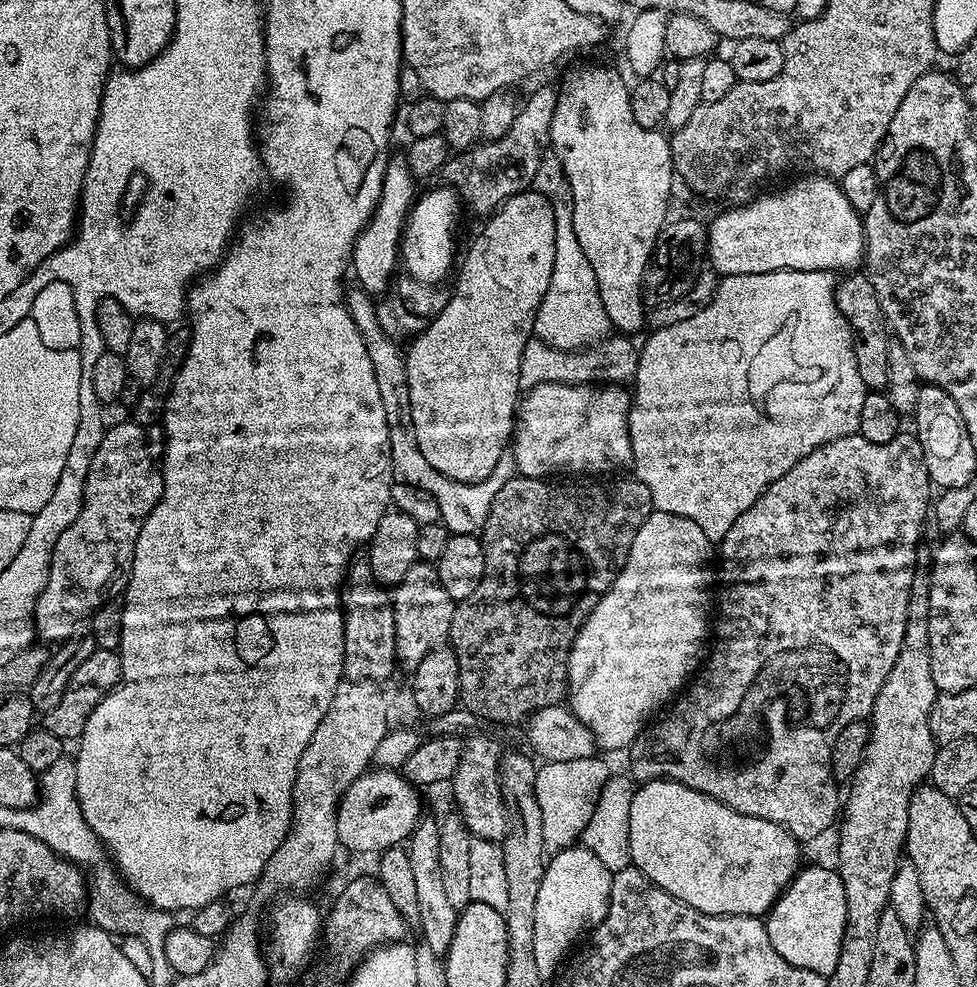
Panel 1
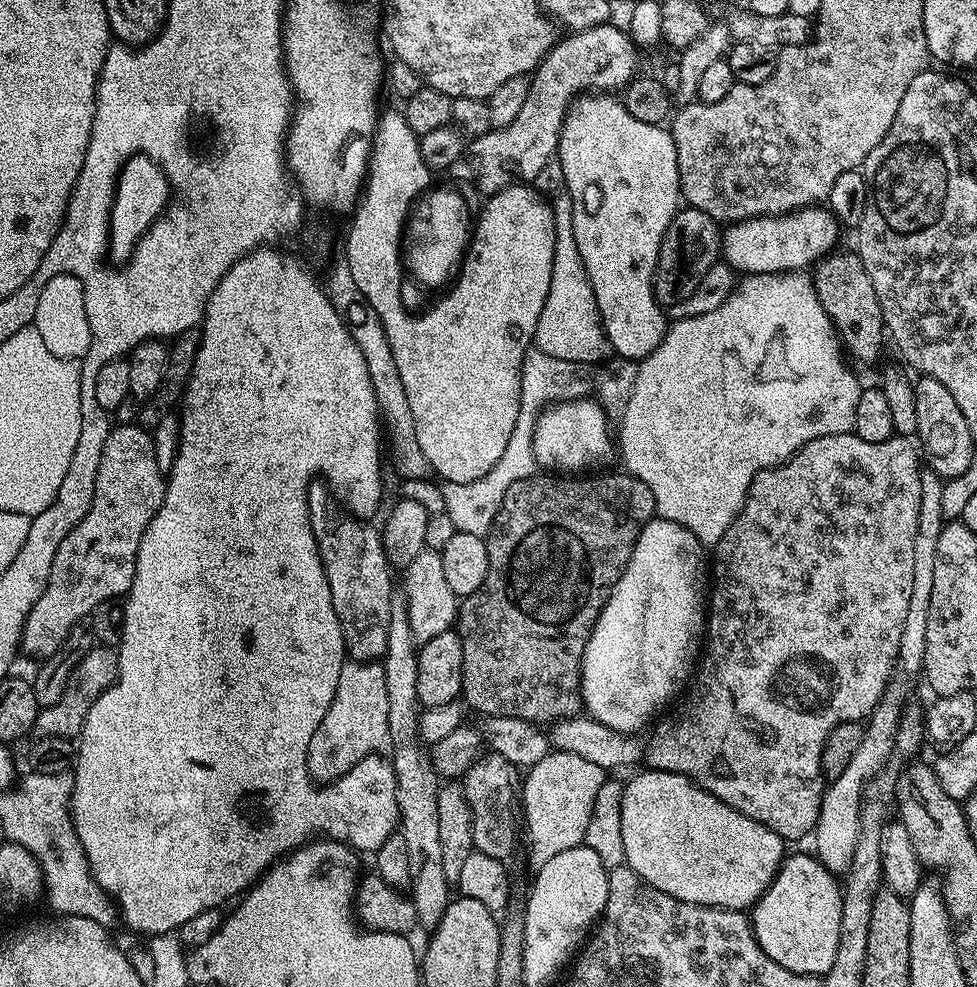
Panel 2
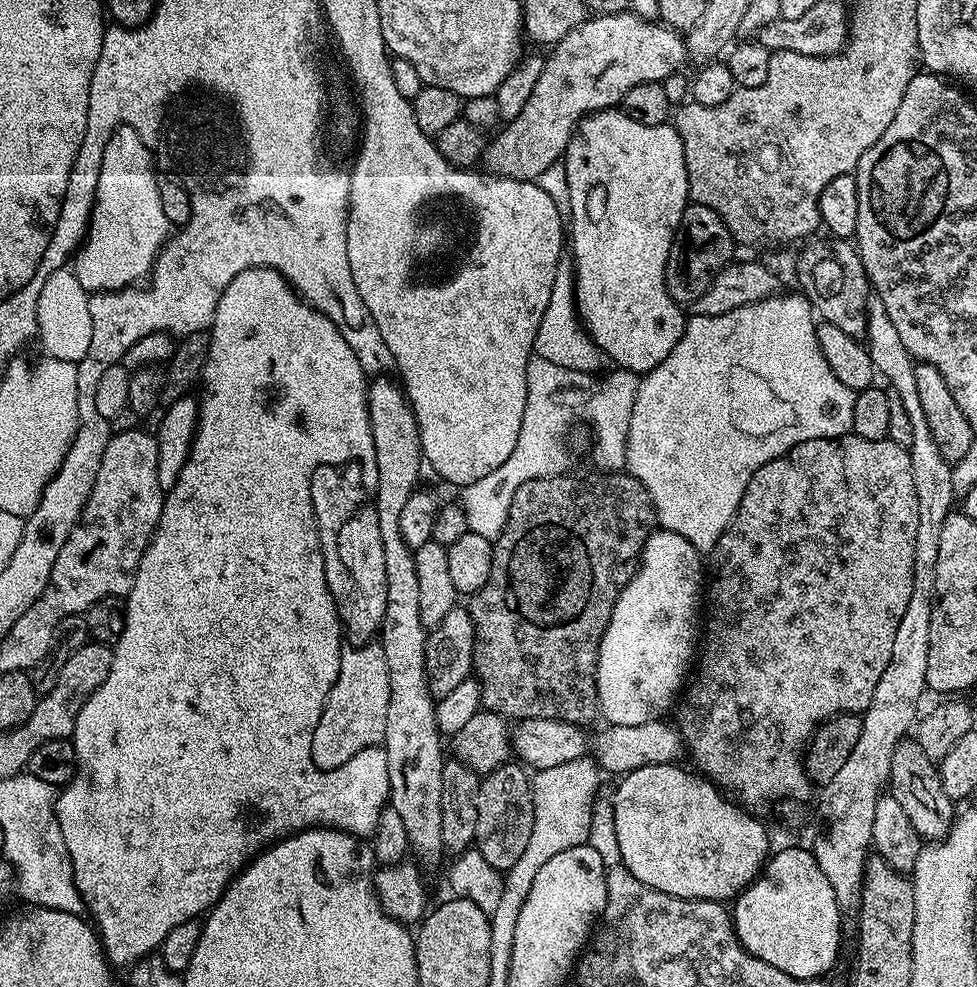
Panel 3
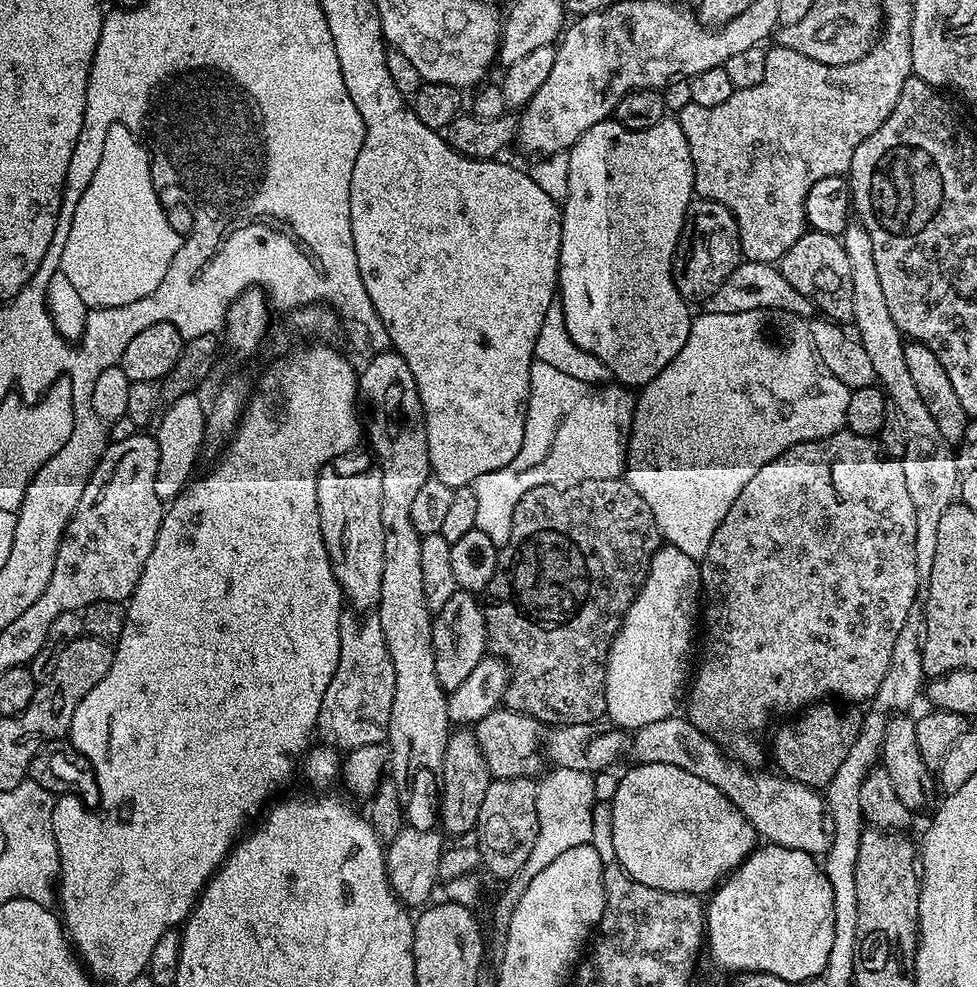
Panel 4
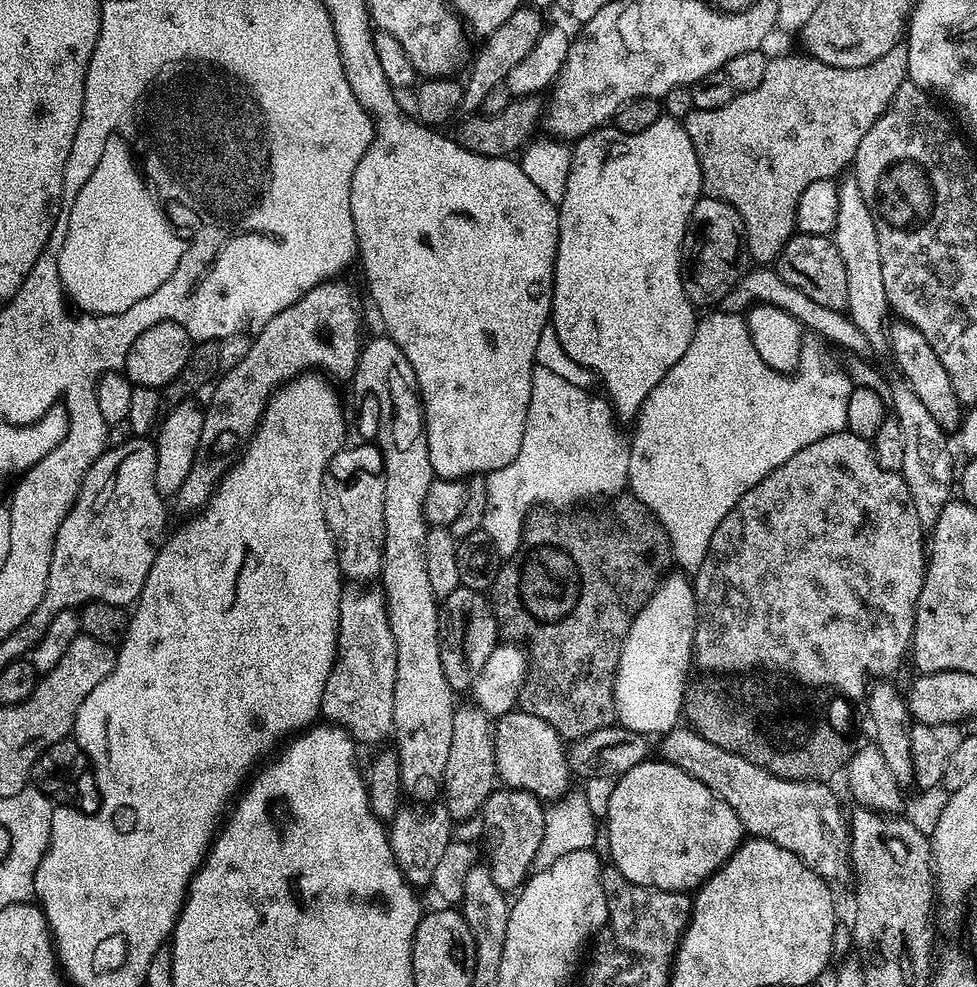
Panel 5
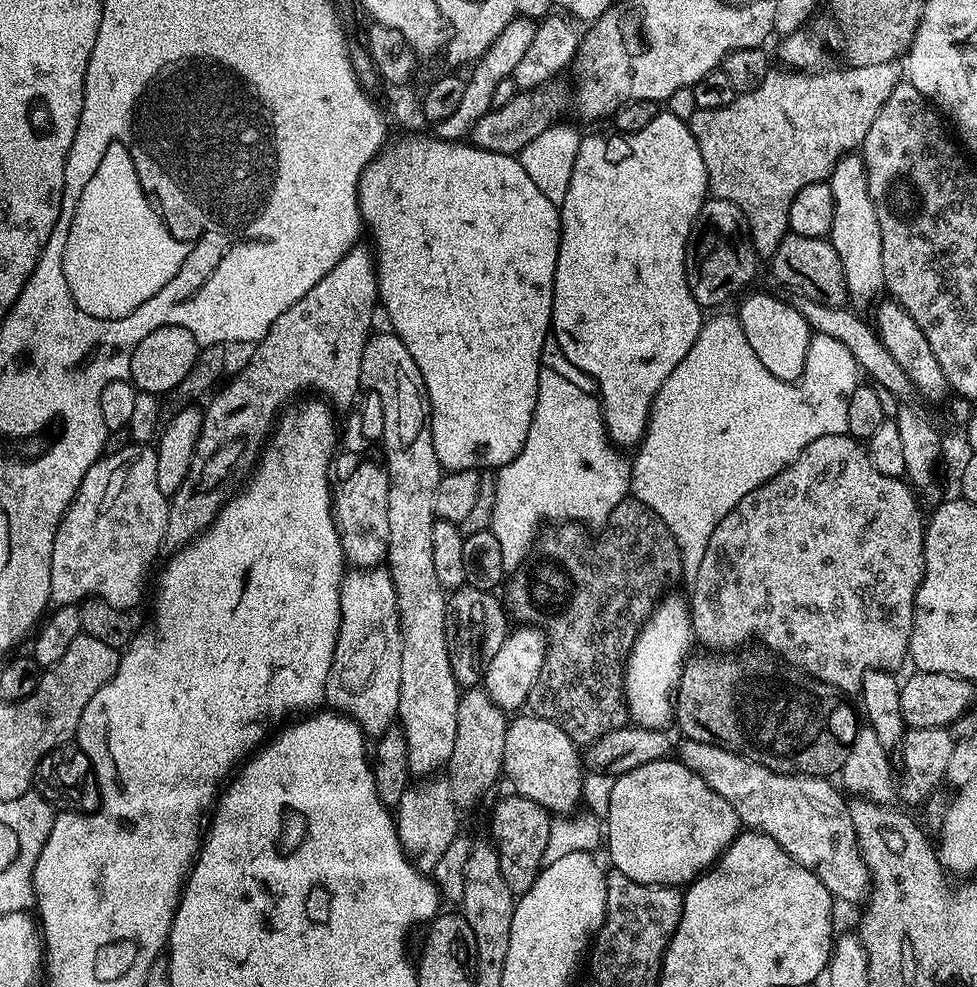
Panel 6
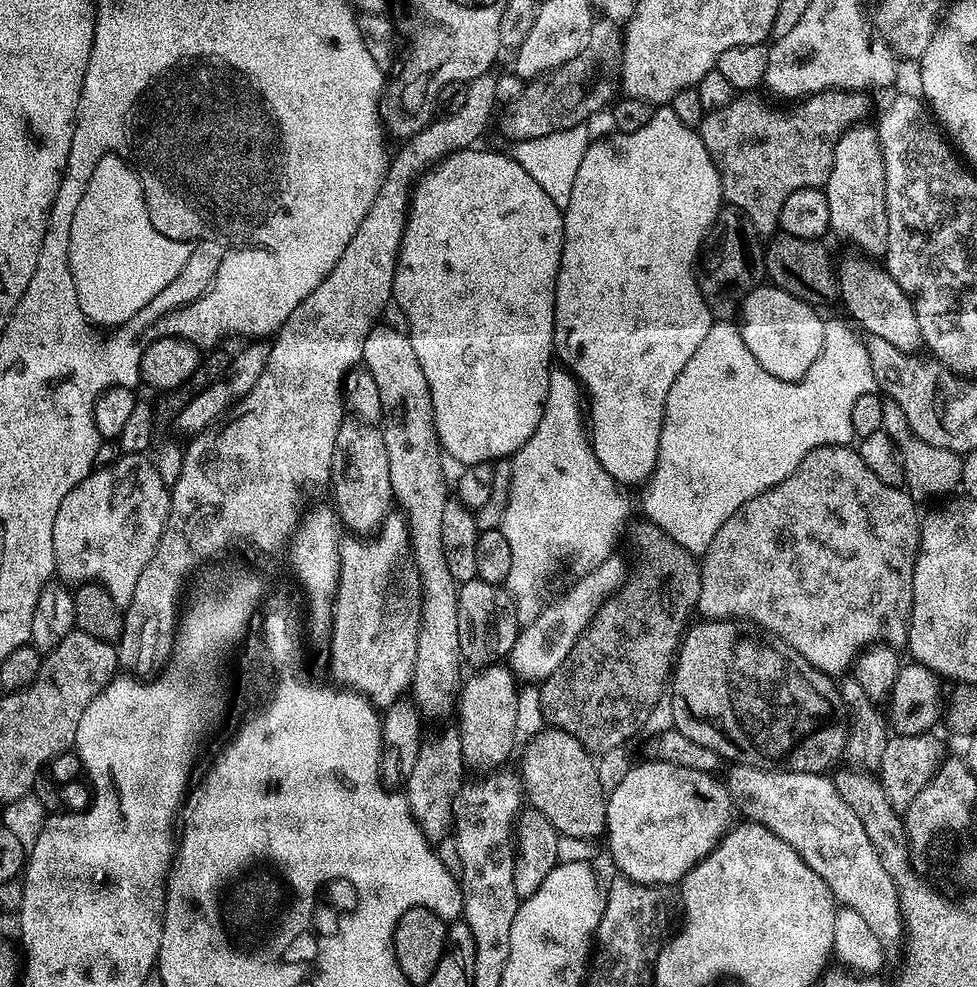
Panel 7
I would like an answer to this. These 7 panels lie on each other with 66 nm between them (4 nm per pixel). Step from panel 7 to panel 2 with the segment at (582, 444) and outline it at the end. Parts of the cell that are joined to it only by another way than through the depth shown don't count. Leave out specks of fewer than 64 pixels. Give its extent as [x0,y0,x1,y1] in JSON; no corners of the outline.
[440,346,636,537]

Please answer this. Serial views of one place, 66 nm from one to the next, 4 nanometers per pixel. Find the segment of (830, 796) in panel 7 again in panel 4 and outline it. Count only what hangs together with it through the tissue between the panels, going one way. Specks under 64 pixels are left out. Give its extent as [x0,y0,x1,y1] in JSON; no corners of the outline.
[630,714,830,854]

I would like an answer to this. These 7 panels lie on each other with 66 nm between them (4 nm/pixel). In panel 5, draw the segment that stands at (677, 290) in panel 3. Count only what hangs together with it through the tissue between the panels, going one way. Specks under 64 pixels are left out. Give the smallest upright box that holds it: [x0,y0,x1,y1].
[680,195,749,305]

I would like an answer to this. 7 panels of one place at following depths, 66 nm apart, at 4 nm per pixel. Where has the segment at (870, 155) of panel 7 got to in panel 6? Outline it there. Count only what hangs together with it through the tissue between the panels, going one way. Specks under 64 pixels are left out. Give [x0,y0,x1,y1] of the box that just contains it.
[830,154,884,301]

